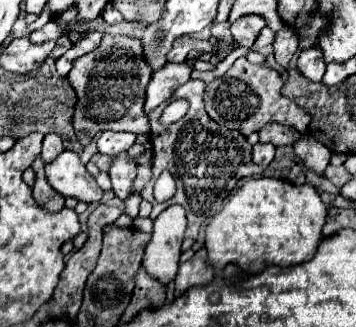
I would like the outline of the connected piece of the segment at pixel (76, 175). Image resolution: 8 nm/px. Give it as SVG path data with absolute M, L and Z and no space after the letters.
M64 150L52 162L46 162L46 178L64 198L74 196L80 202L100 202L104 190L96 184L96 178L88 174L80 156L72 150Z

